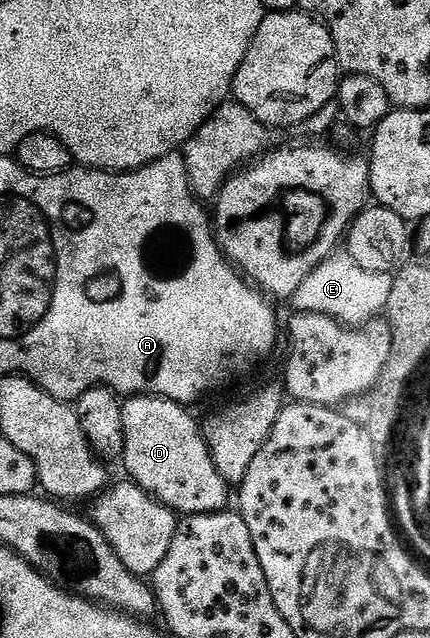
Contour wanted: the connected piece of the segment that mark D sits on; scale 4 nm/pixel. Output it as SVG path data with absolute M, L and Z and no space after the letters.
M130 395L122 401L124 415L124 451L121 464L126 464L125 476L139 485L145 493L155 497L161 505L166 505L179 515L191 513L220 513L227 508L226 480L216 471L216 463L212 463L210 448L206 446L203 426L198 425L191 410L185 405L178 405L163 397L153 395Z

